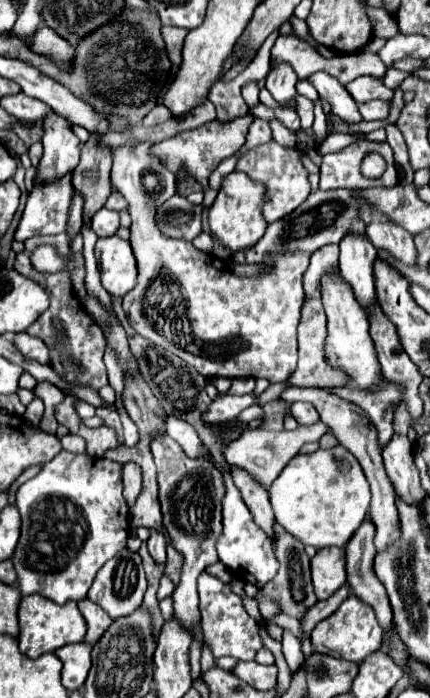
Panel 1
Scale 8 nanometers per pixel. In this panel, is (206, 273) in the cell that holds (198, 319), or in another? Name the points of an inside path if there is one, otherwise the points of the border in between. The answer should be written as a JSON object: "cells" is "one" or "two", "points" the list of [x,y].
{"cells":"one","points":[[190,293]]}

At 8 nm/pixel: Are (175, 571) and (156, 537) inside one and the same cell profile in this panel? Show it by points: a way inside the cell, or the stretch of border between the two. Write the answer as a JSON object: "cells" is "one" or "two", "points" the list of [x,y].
{"cells":"two","points":[[165,565],[167,561],[166,547],[169,542]]}

